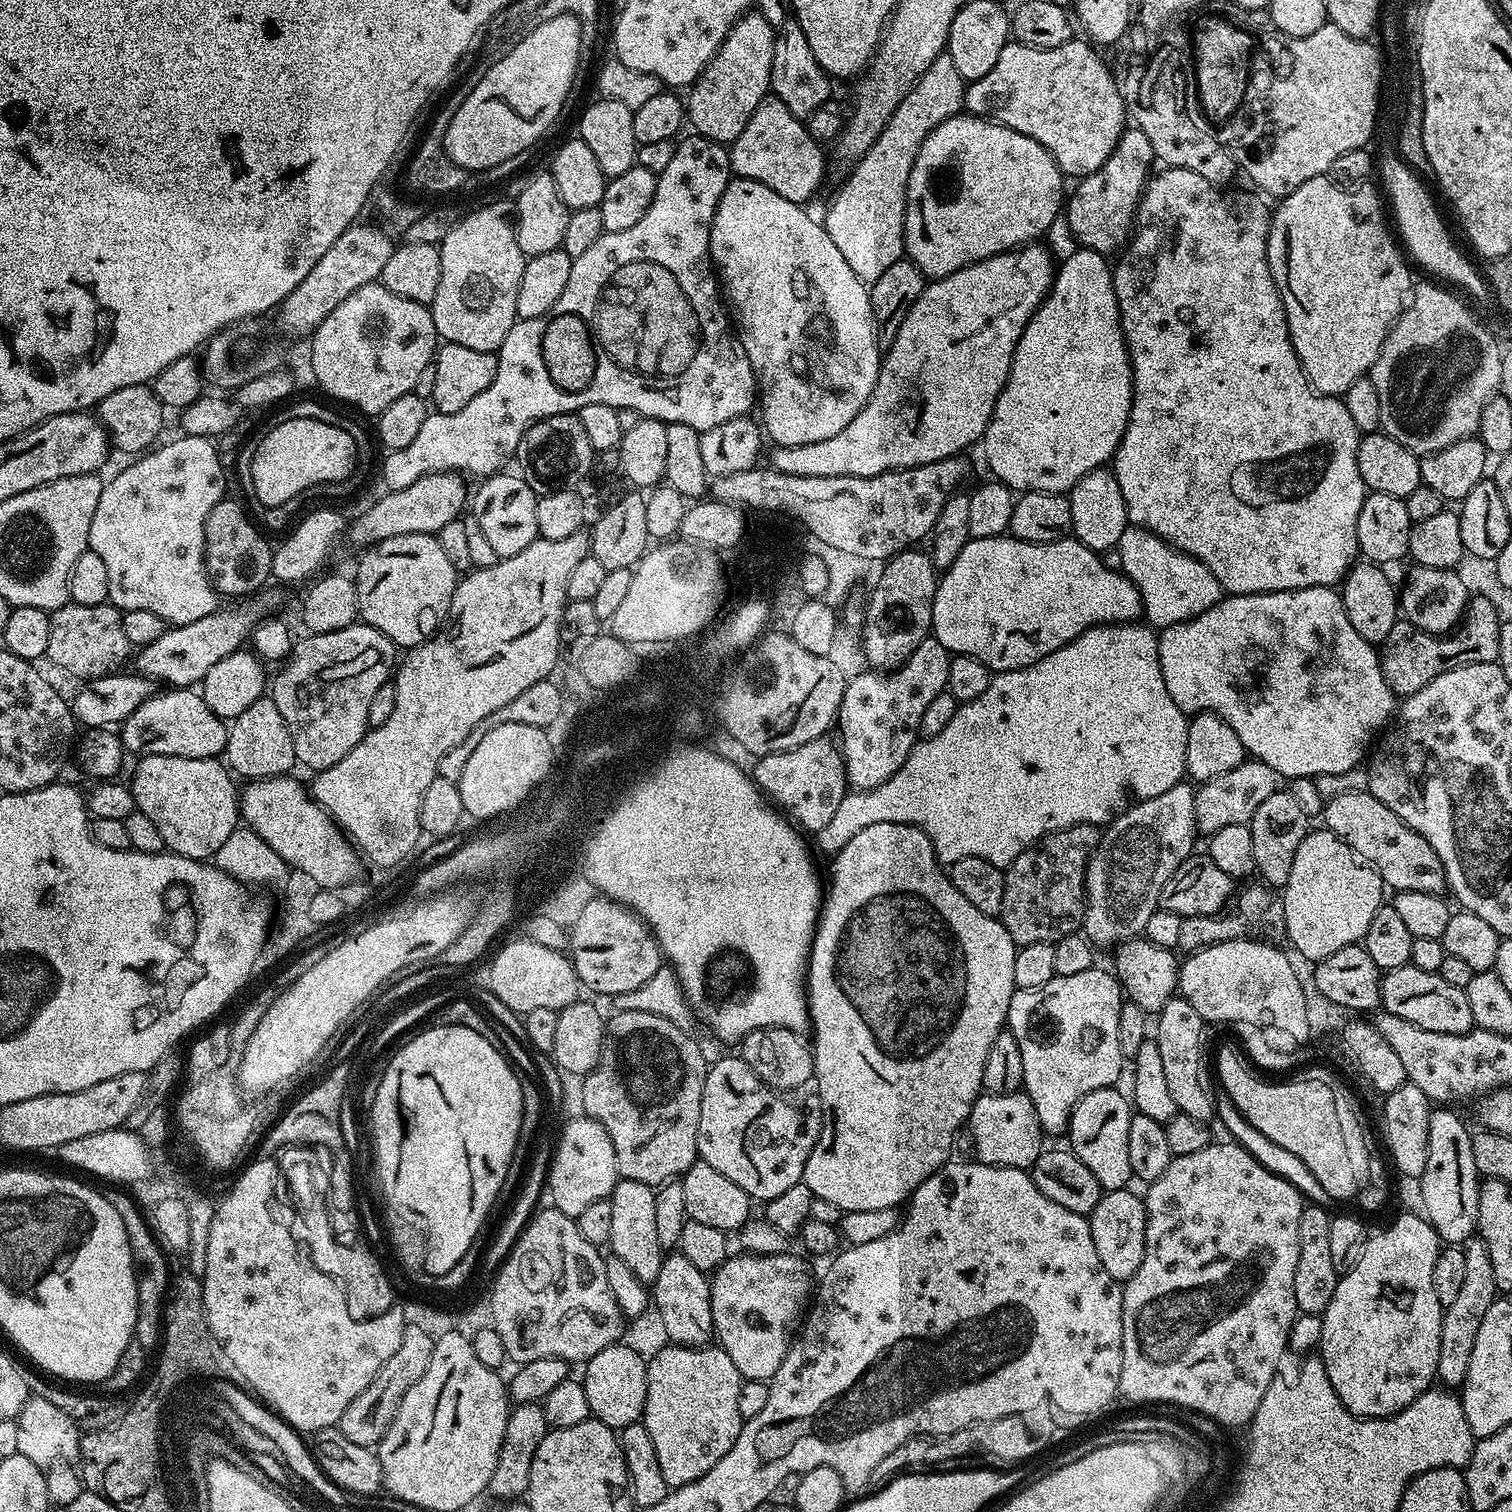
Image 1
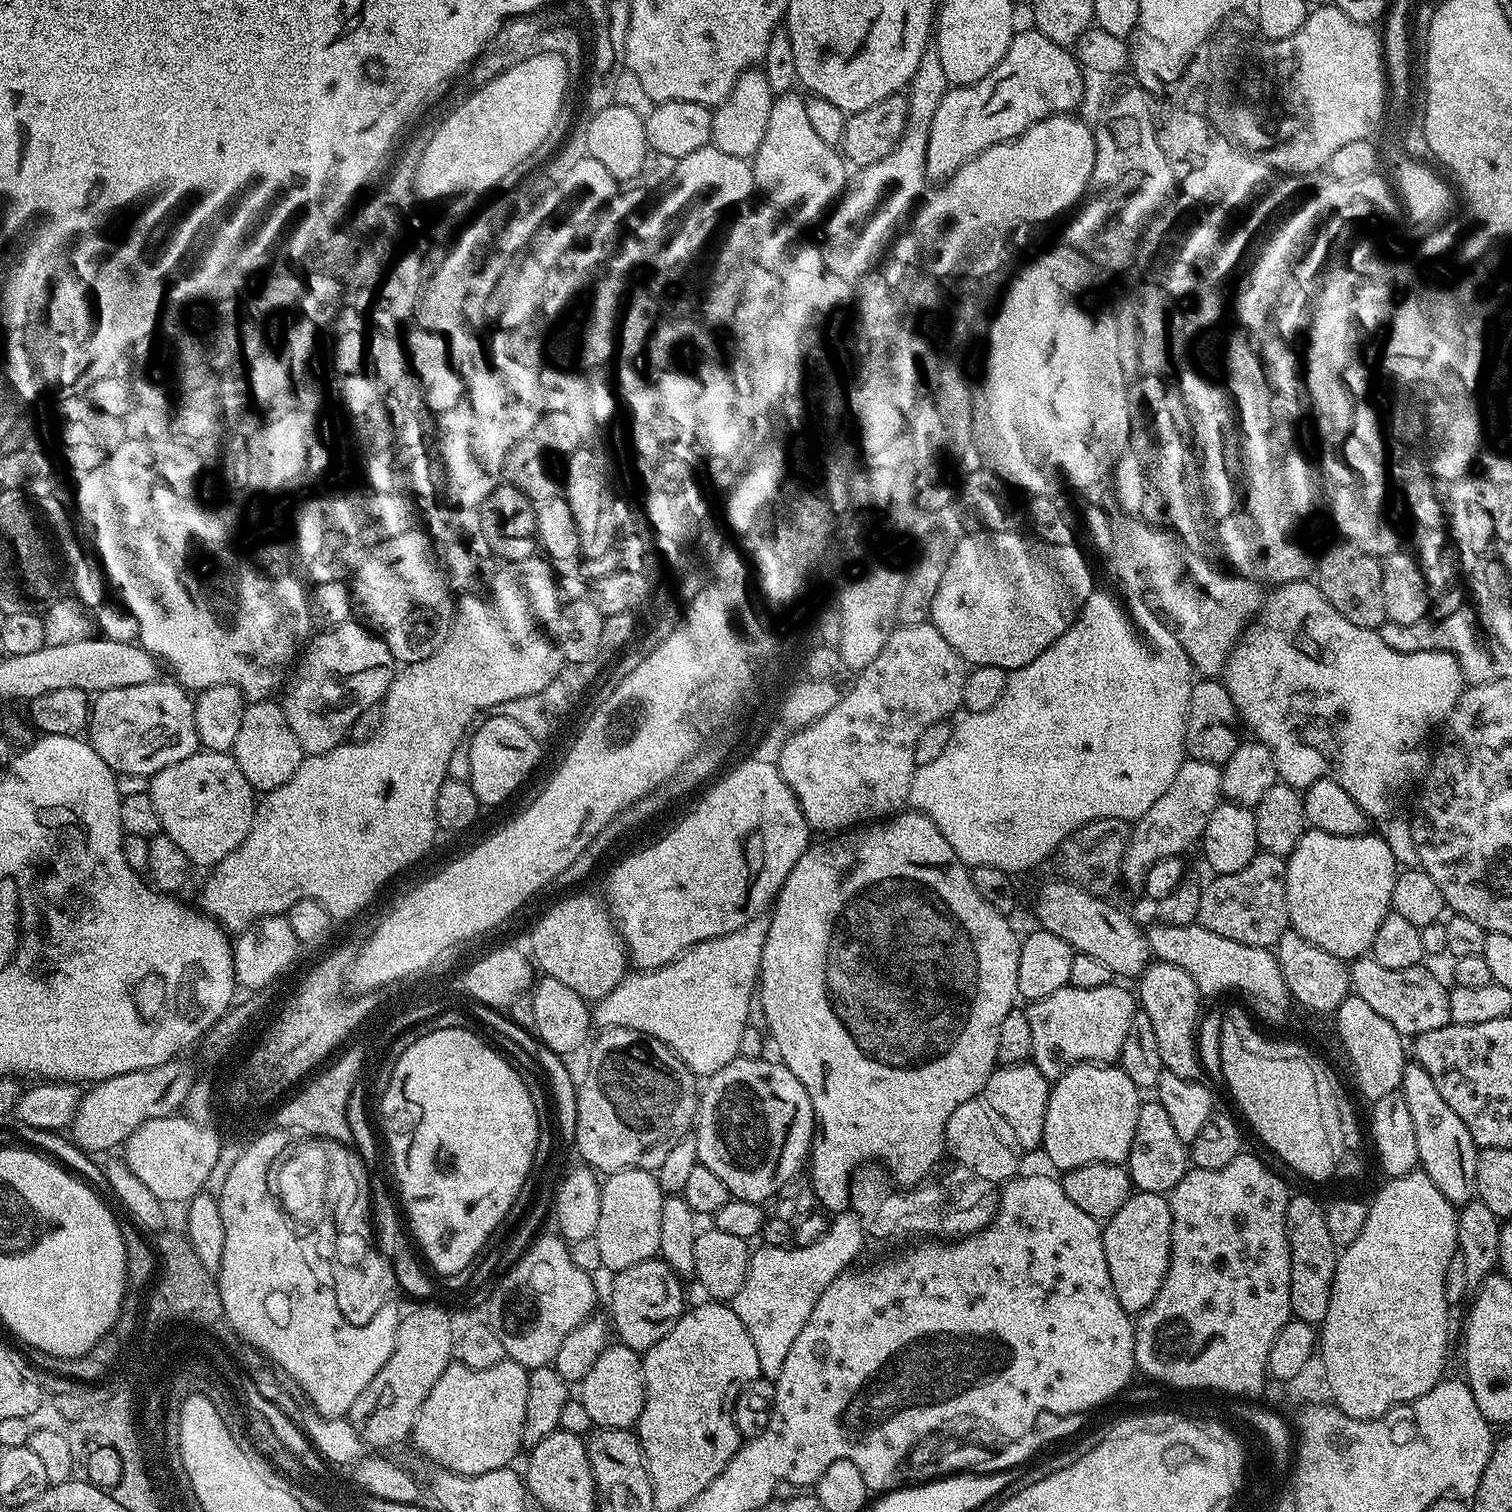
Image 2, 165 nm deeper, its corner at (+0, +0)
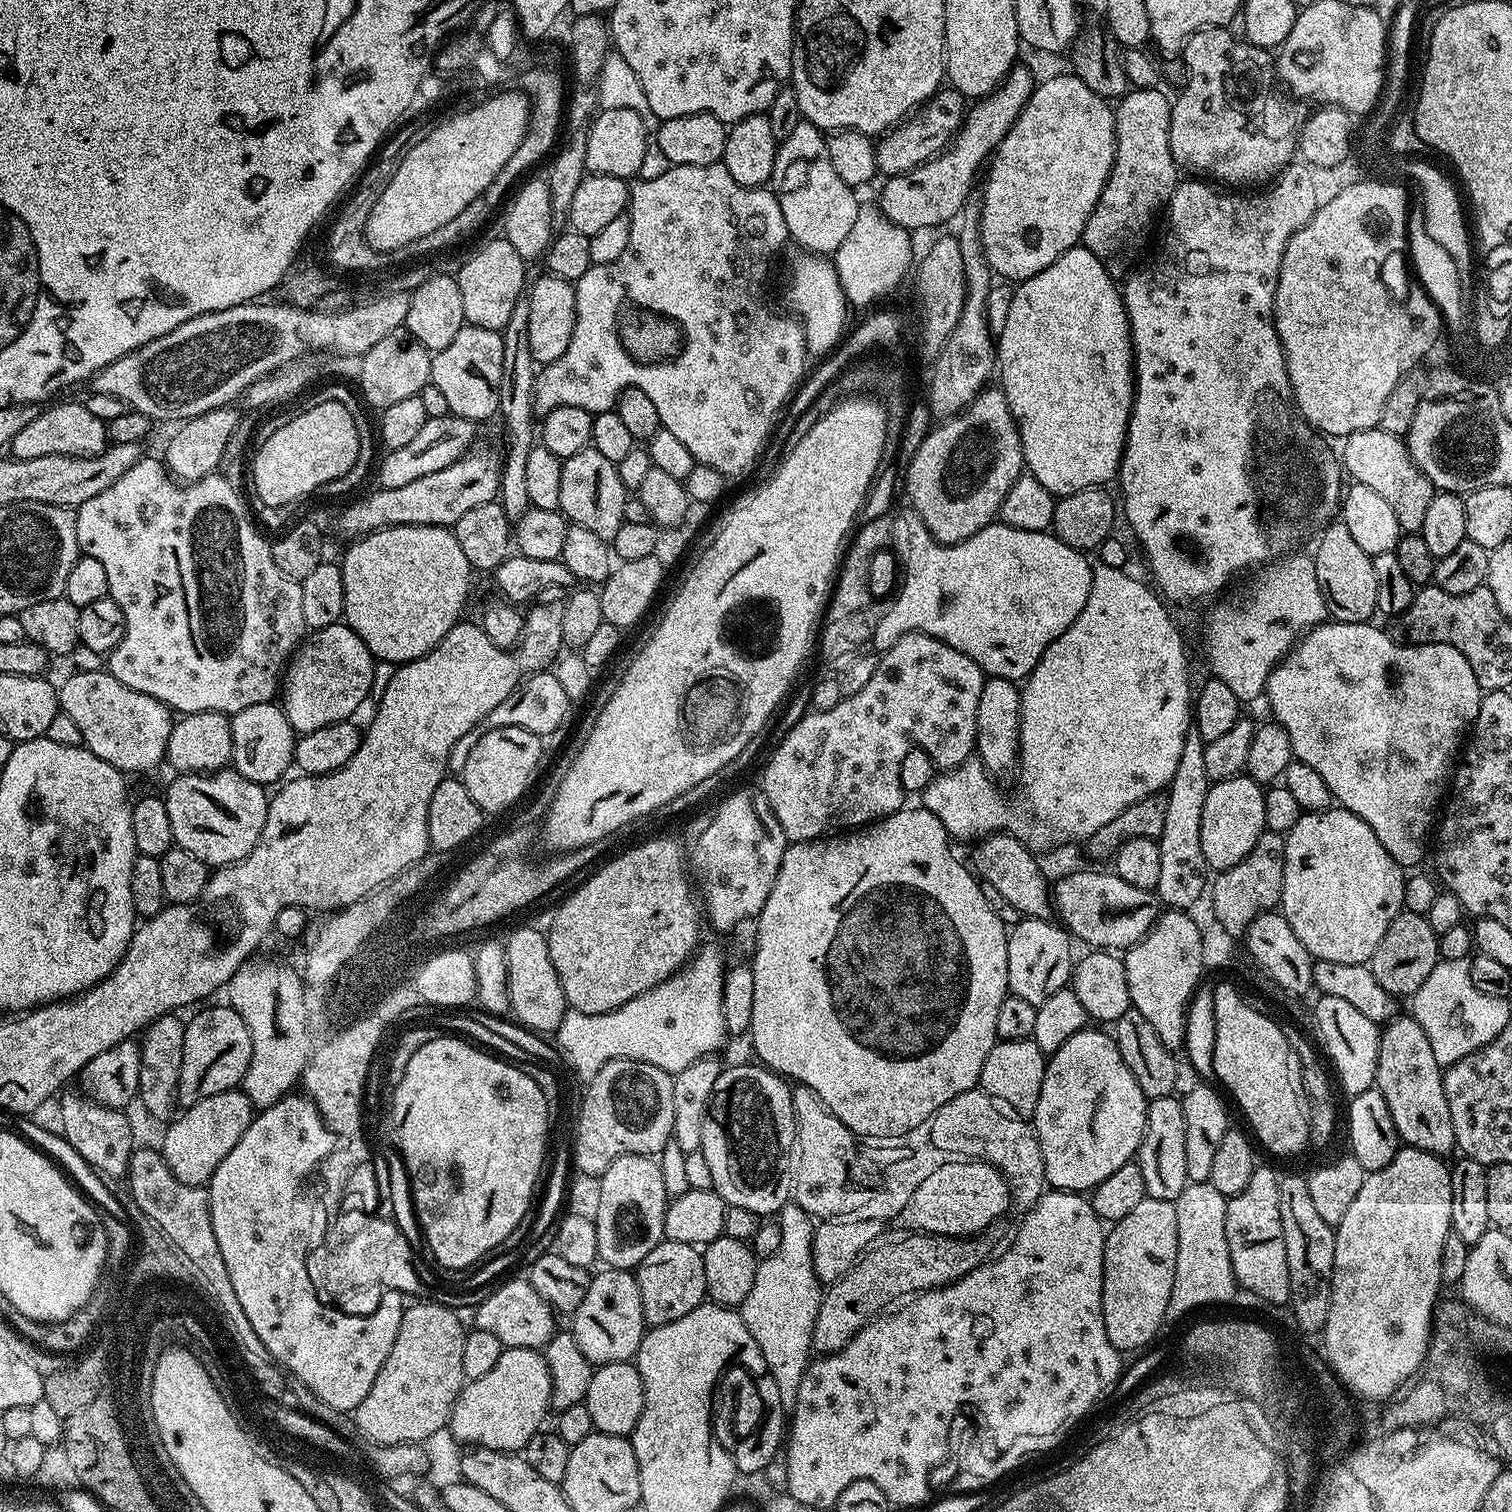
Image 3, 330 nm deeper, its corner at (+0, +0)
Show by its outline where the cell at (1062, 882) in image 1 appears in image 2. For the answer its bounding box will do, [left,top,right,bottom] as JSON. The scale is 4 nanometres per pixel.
[1054,816,1131,897]

